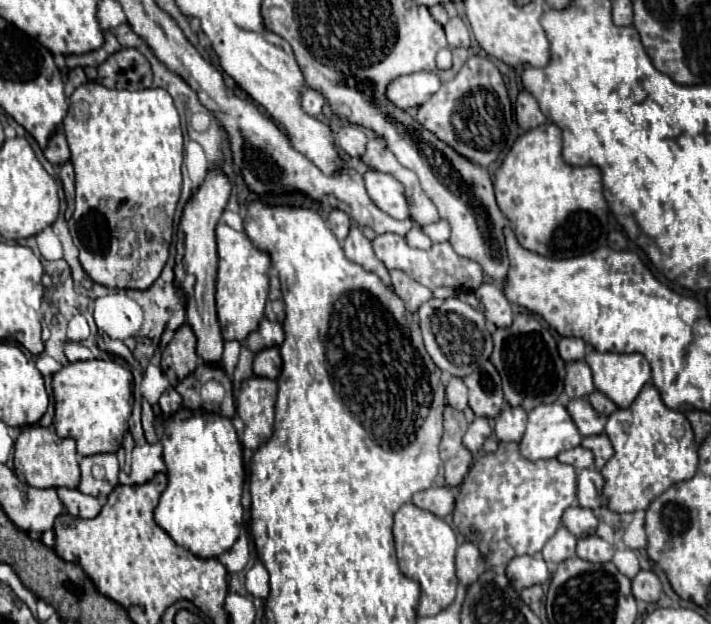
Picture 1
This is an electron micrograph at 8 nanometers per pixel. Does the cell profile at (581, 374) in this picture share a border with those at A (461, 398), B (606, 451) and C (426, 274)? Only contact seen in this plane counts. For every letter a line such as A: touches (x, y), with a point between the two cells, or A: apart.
A: apart
B: apart
C: apart

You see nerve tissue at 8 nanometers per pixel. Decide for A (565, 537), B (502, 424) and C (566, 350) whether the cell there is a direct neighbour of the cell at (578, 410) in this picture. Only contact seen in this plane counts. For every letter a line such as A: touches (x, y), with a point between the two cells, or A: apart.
A: apart
B: apart
C: apart

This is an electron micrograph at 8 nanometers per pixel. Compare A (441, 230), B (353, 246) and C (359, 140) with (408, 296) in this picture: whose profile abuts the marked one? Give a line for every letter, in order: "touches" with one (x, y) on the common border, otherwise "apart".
A: apart
B: touches (390, 279)
C: apart

